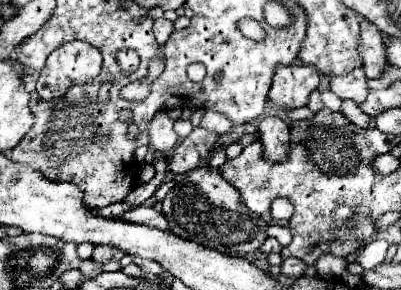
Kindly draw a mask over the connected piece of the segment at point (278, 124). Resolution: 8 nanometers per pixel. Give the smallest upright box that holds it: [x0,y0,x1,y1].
[260,116,290,162]

